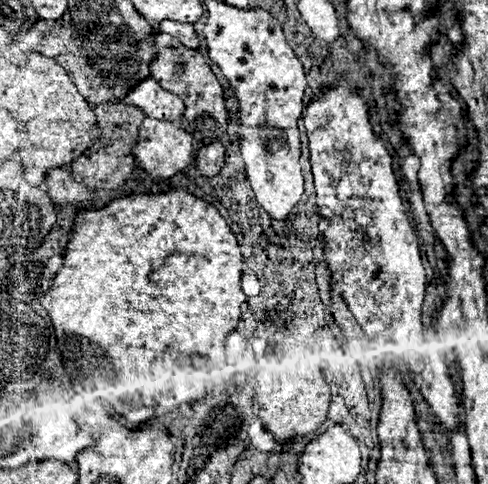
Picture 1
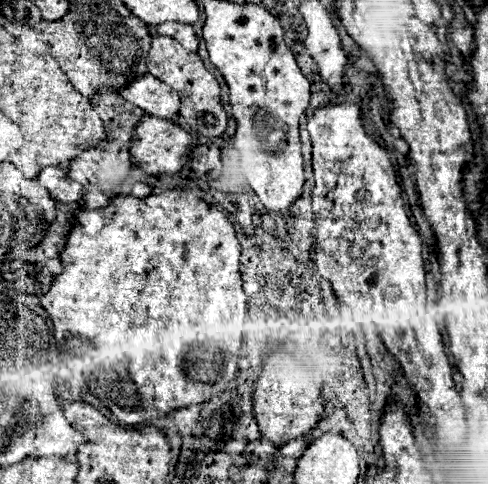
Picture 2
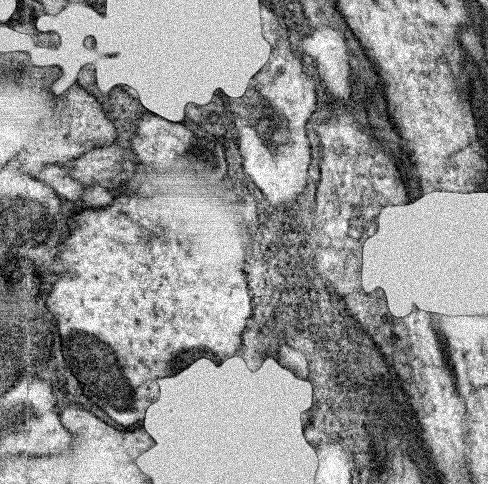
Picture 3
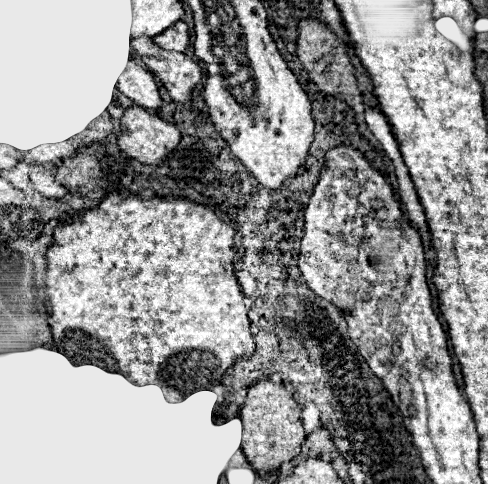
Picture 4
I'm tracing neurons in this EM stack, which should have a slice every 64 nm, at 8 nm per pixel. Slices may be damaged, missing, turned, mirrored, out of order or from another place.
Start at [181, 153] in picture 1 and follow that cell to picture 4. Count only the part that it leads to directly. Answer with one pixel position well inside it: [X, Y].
[145, 137]

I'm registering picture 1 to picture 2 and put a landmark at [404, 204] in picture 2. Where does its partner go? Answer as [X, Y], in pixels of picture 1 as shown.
[403, 204]

